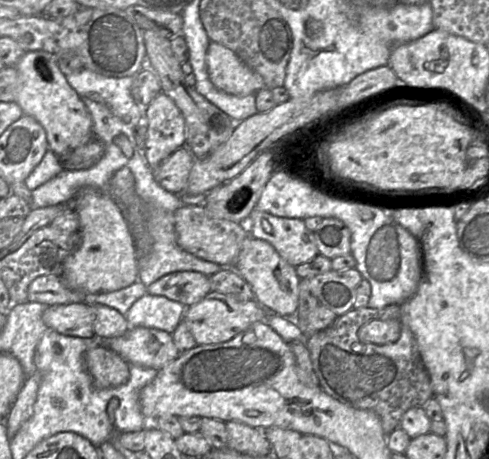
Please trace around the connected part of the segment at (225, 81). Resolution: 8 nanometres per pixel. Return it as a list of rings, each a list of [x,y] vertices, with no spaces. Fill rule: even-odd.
[[[210,42],[206,65],[213,85],[225,93],[246,96],[265,88],[262,77],[222,44]]]

